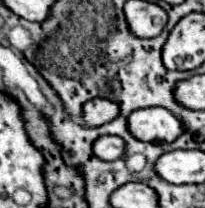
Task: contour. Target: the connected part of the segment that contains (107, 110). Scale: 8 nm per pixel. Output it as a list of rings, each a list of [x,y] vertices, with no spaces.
[[[102,97],[90,99],[82,105],[82,119],[88,127],[100,127],[100,125],[112,121],[114,117],[118,117],[118,113],[120,113],[118,105],[108,99],[102,99]]]

